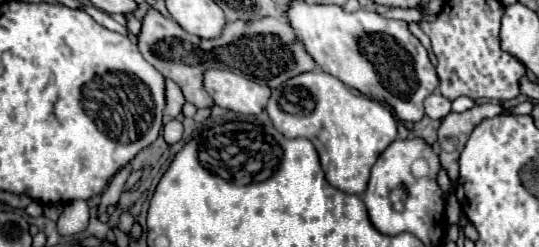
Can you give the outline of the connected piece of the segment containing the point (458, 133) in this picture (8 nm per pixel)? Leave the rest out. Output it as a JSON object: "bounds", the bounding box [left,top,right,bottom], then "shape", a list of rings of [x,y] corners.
{"bounds":[438,102,504,188],"shape":[[[488,102],[488,104],[476,104],[474,108],[466,110],[466,112],[450,112],[444,120],[442,126],[438,128],[438,146],[440,146],[440,164],[442,168],[448,172],[448,178],[452,182],[452,188],[456,186],[458,180],[458,158],[460,152],[466,146],[468,136],[472,134],[472,130],[486,118],[494,118],[502,112],[504,108],[498,106],[496,102]]]}

